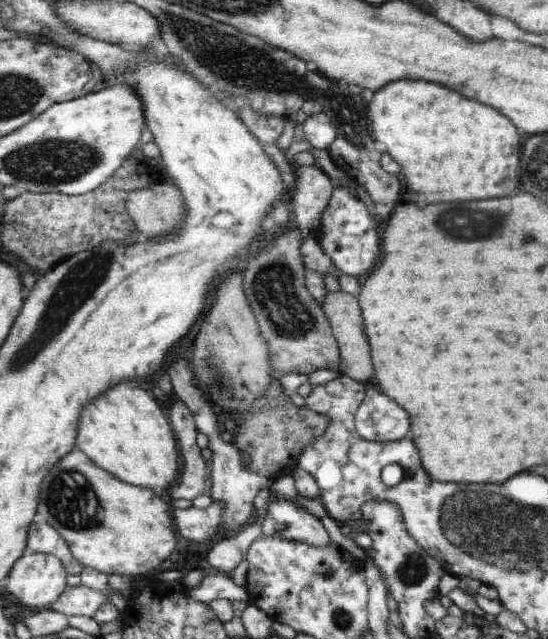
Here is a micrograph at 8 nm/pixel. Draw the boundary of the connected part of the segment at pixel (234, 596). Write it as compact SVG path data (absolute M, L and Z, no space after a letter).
M212 570L203 571L204 576L200 581L200 584L193 590L190 590L189 587L187 588L191 598L194 598L196 601L204 602L205 604L210 603L210 601L214 601L214 599L229 599L231 601L249 600L249 591L246 583L242 586L238 586L234 581L232 581L231 575L227 575L222 572L213 572Z

